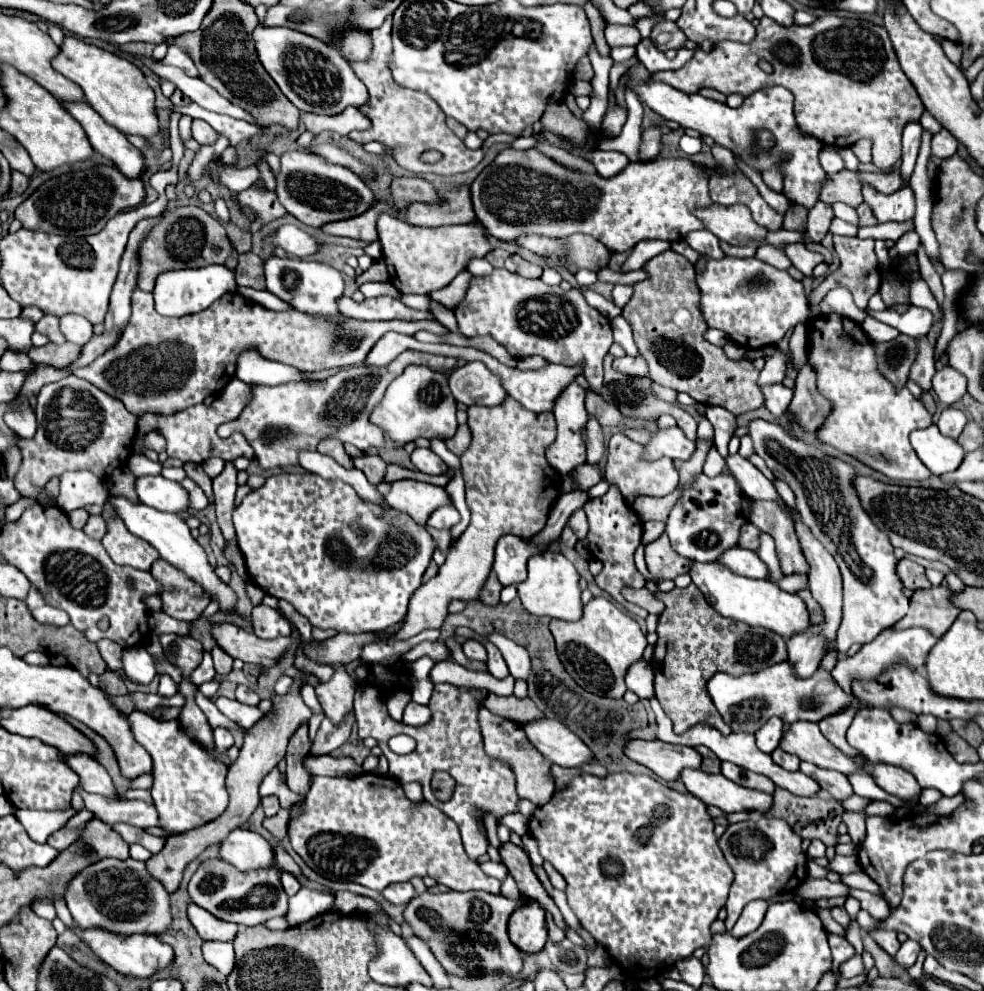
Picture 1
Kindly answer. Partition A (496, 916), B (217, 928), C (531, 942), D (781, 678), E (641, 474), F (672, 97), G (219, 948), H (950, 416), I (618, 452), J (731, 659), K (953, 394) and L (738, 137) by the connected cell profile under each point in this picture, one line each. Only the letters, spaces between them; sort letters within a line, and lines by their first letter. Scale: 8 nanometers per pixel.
A
B
C
D
E I
F L
G
H
J
K

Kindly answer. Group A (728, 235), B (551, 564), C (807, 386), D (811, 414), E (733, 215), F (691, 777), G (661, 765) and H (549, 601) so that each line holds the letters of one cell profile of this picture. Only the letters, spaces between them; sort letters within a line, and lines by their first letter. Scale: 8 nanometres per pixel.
A E
B H
C D
F
G

